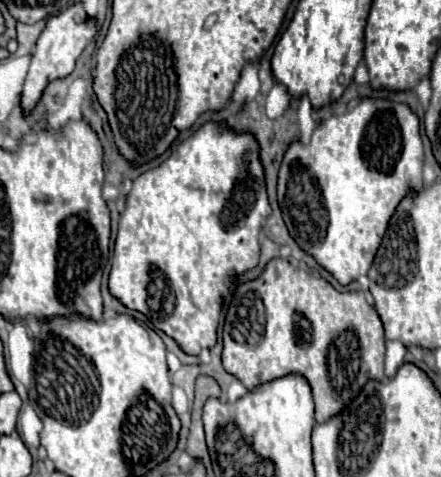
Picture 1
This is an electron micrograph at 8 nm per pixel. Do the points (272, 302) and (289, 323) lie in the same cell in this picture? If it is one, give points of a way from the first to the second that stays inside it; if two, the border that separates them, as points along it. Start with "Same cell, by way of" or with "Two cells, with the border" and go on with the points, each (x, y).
Same cell, by way of (280, 310)

